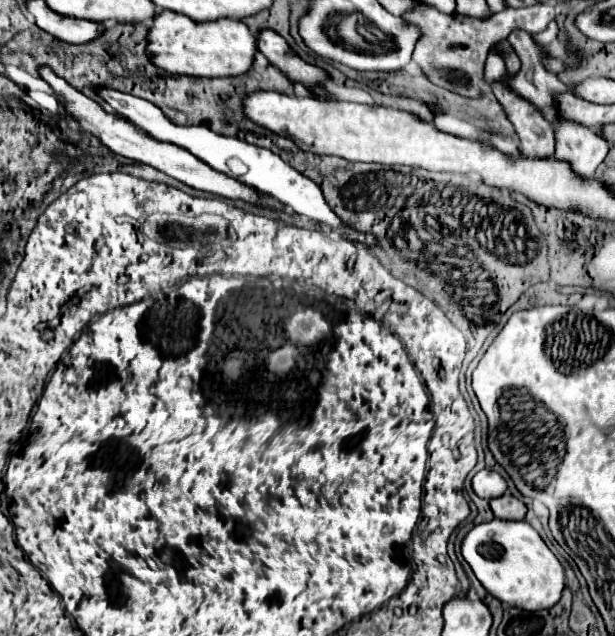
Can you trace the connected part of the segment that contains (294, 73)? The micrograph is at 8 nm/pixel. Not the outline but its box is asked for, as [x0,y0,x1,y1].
[258,29,326,89]

